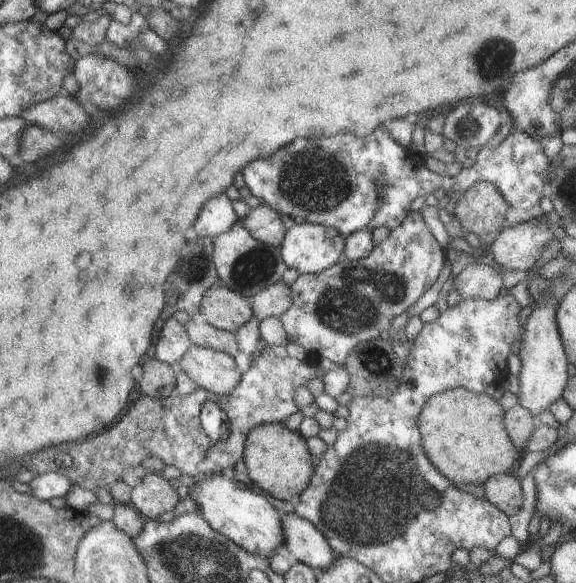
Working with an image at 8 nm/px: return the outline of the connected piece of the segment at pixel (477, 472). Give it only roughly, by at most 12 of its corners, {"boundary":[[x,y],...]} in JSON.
{"boundary":[[464,388],[417,417],[428,459],[459,487],[511,473],[539,423]]}

